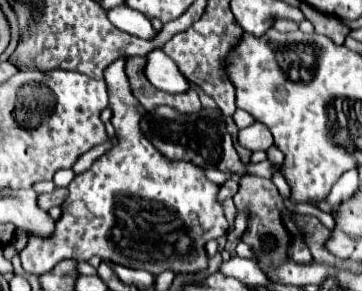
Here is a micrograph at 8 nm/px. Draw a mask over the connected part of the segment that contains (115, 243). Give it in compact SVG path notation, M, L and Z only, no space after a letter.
M125 59L113 61L105 69L105 81L109 87L109 105L113 107L113 127L115 139L113 147L101 155L89 171L75 175L69 185L69 197L61 205L63 215L57 221L57 231L51 239L33 239L29 237L27 247L19 253L23 269L35 275L43 275L51 271L61 259L79 259L87 261L93 255L99 255L105 261L121 263L133 269L145 269L153 275L159 275L167 269L175 273L195 273L207 267L205 241L221 237L227 227L227 219L223 215L221 205L217 203L219 187L205 179L201 167L187 161L171 161L163 153L159 153L153 143L141 131L141 105L129 91L129 83L125 77Z

